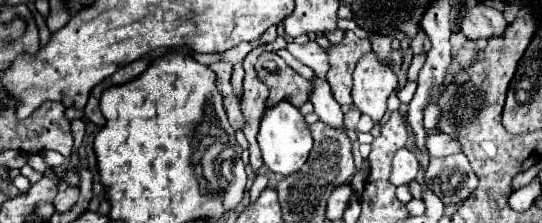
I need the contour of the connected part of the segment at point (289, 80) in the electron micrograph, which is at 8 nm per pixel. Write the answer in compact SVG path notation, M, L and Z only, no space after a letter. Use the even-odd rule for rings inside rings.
M270 54L270 60L276 62L276 66L278 66L276 72L268 72L264 66L258 68L260 80L270 86L270 96L266 102L276 104L276 102L288 98L298 108L302 104L306 104L312 94L310 80L300 78L300 74L296 74L296 70L288 68L288 64L278 54Z

